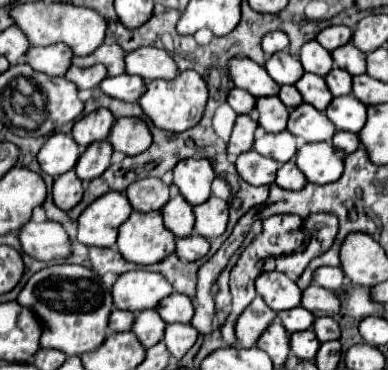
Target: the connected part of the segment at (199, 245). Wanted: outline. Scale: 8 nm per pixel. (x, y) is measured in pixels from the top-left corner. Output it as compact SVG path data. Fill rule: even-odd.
M191 234L187 238L179 238L177 240L177 248L175 248L175 254L181 258L181 260L199 260L203 256L207 256L211 244L207 238L203 236L197 236L197 234Z

